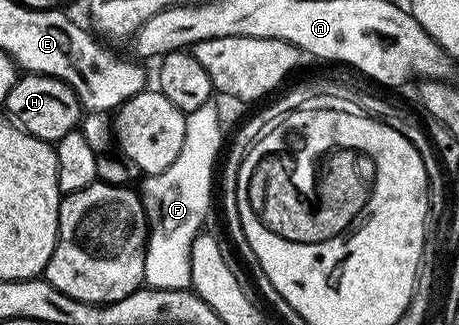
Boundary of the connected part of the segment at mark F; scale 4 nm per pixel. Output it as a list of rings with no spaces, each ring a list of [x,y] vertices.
[[[209,102],[187,113],[184,143],[176,161],[167,170],[146,176],[141,181],[148,227],[144,262],[144,282],[147,287],[164,290],[191,287],[191,246],[208,216],[212,202],[212,168],[217,167],[216,158],[221,157],[225,145],[220,114],[214,105]]]

